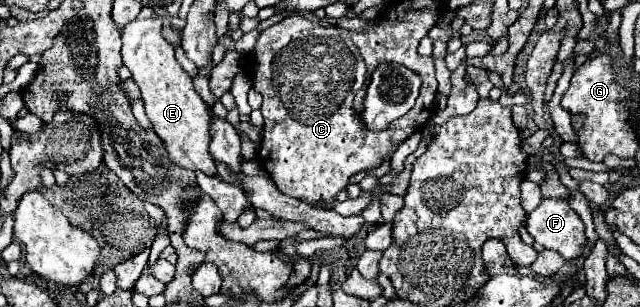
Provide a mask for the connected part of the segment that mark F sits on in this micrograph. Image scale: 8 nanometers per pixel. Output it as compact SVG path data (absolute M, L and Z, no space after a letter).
M544 197L540 205L526 215L526 231L536 243L558 251L566 261L580 257L586 247L584 223L566 199Z

